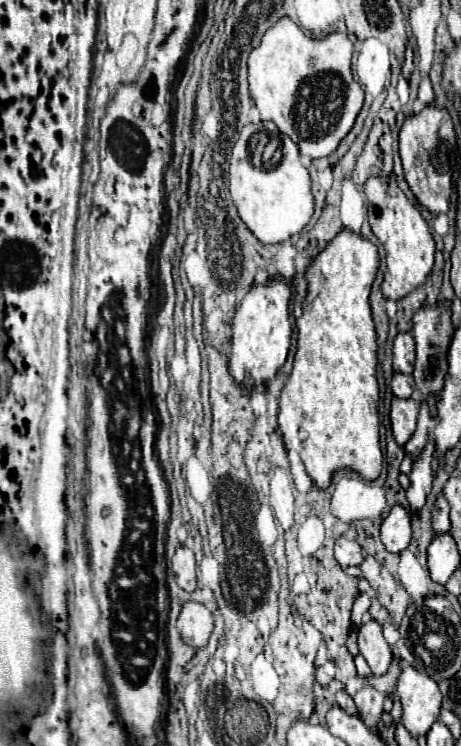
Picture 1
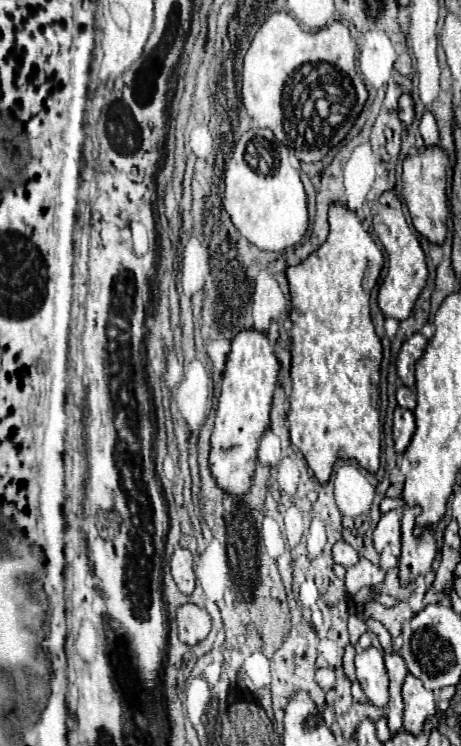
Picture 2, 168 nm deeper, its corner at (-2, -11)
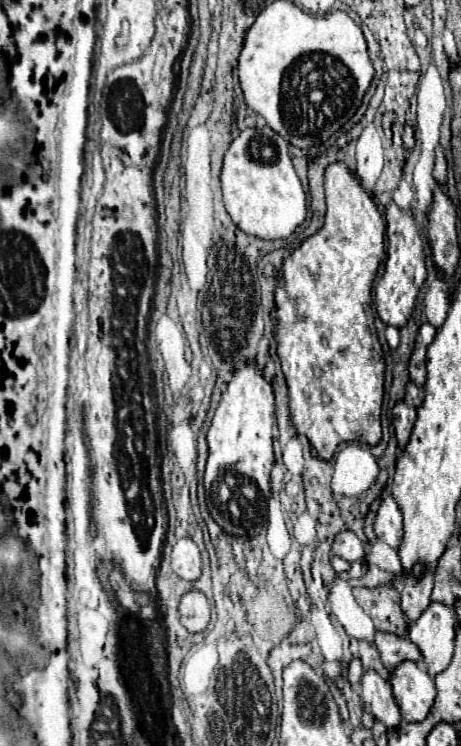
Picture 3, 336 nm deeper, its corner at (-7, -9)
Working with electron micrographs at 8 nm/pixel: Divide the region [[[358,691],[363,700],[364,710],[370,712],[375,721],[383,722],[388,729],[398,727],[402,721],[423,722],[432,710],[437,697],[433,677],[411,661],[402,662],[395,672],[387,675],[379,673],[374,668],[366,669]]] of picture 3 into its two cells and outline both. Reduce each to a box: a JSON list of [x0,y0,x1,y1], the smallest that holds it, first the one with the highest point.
[[387,661,437,722],[358,668,402,729]]

